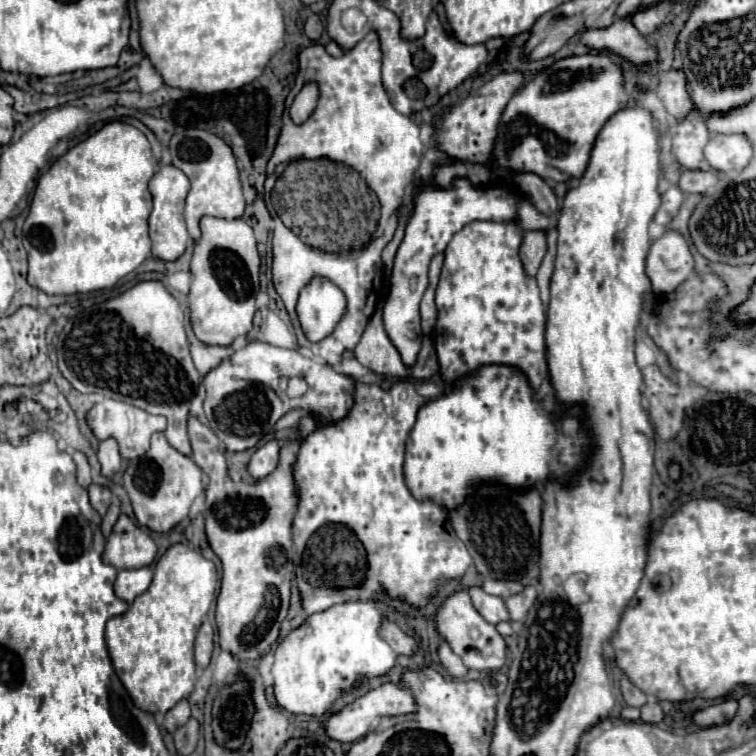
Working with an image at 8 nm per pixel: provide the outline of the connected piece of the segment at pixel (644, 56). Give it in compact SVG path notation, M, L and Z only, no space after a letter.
M616 19L606 29L590 29L582 35L582 43L590 49L608 47L636 65L656 61L656 49L638 33L630 19Z

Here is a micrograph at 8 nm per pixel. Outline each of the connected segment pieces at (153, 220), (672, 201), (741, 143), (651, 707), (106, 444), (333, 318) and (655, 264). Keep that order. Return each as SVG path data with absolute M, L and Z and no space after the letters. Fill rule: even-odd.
M162 165L160 171L150 179L150 191L154 197L154 209L150 213L152 255L162 261L176 261L186 249L188 231L184 223L184 199L188 195L188 189L190 189L190 181L174 165Z
M672 185L668 191L662 193L662 203L654 215L654 221L658 225L668 225L672 221L672 217L678 213L682 201L684 201L684 193L676 185Z
M714 135L704 155L716 171L742 171L752 159L752 145L744 135Z
M656 701L646 703L640 711L642 711L642 721L644 723L662 723L662 719L664 719L664 711Z
M106 439L100 443L98 449L98 461L100 461L100 471L104 477L112 477L120 471L122 467L122 459L120 459L120 451L118 451L118 443L114 439Z
M312 279L306 287L302 287L302 295L296 307L304 335L312 343L318 343L326 335L330 335L338 325L338 321L342 319L342 315L346 313L344 295L326 299L326 293L320 289L320 281L322 279ZM318 299L320 303L328 303L332 307L318 307Z
M666 231L650 245L646 255L646 275L656 295L674 291L692 271L692 253L686 239L678 231Z

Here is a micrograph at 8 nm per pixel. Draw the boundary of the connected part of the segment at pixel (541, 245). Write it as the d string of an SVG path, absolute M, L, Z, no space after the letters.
M526 231L522 237L522 265L526 267L526 275L536 275L544 255L546 255L546 235L542 231Z

